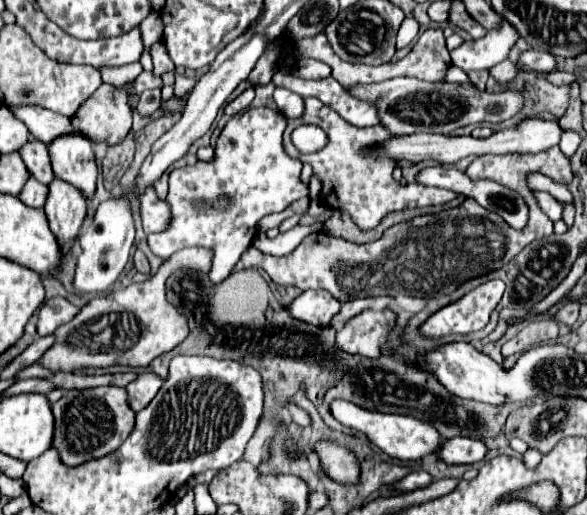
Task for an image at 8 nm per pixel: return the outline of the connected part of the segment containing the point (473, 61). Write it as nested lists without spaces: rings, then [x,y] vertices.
[[[503,20],[501,28],[489,30],[485,38],[463,42],[451,52],[451,62],[461,70],[489,70],[495,64],[503,62],[511,46],[519,40],[517,30]]]

